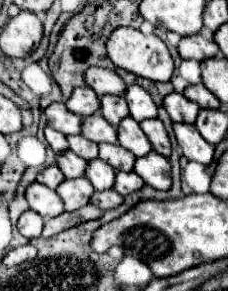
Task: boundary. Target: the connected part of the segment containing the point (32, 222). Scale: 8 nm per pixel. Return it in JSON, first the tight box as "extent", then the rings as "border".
{"extent":[18,210,44,238],"border":[[[28,210],[28,212],[24,212],[22,216],[20,216],[20,220],[18,220],[18,230],[20,230],[20,234],[22,236],[26,236],[26,238],[38,238],[40,234],[42,234],[42,228],[44,228],[44,218],[40,218],[40,214],[36,214],[36,212],[32,212],[32,210]]]}

